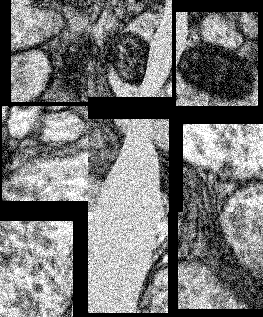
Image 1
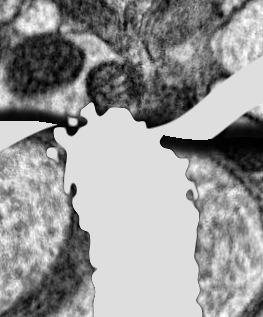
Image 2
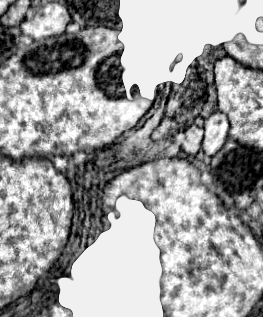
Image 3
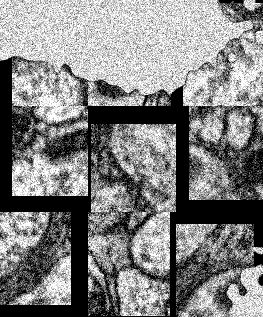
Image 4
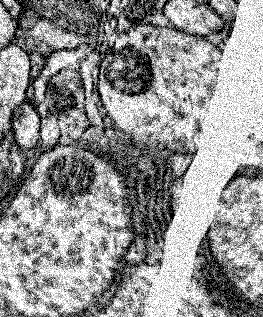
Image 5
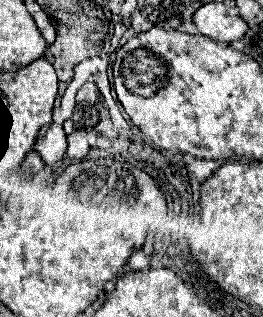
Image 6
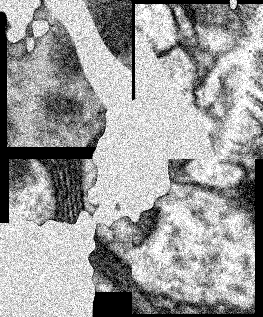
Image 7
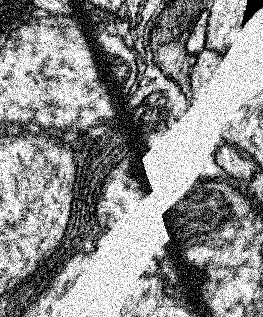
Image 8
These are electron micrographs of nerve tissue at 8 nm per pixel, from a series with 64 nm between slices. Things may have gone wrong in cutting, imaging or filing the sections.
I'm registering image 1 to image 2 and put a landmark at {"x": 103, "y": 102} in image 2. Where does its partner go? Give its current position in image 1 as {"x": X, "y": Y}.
{"x": 138, "y": 72}

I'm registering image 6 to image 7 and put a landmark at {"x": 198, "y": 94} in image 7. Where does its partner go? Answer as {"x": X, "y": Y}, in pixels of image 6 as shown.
{"x": 55, "y": 110}

